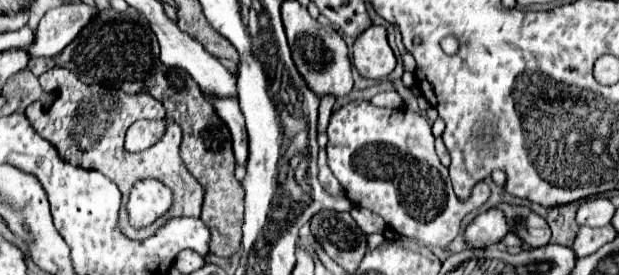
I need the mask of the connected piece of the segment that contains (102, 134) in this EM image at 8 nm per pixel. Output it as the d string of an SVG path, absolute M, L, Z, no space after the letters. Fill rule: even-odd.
M58 67L42 73L40 85L44 93L52 95L50 105L42 105L40 101L34 101L26 107L26 117L32 123L32 127L46 139L50 141L60 157L66 163L78 165L82 169L96 169L102 175L106 175L110 181L114 181L122 193L122 203L128 199L128 191L134 185L134 181L152 177L162 181L172 189L174 201L170 209L156 219L156 223L144 227L144 229L132 229L126 221L126 209L124 205L120 207L120 231L126 233L130 239L146 239L154 235L154 231L164 225L166 217L200 217L200 205L202 205L202 187L194 177L188 173L188 169L182 165L178 147L182 141L182 131L174 119L166 119L166 109L160 101L150 97L148 93L136 93L136 95L126 95L118 89L106 89L100 85L84 85L72 71ZM138 119L164 119L166 121L166 133L164 137L152 145L146 151L140 153L128 153L124 149L124 133L126 129L138 121Z

